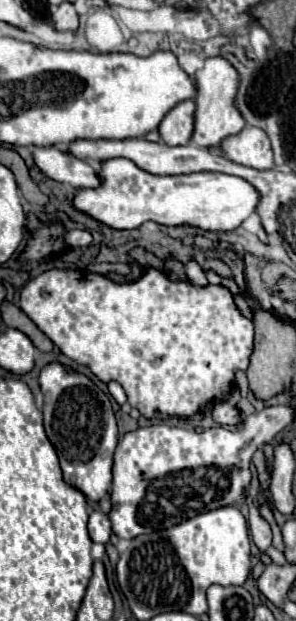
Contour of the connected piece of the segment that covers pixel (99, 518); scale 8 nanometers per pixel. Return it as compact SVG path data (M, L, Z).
M91 512L89 514L87 530L89 530L89 538L93 542L97 542L97 544L107 544L109 542L111 524L109 524L109 518L103 512Z

